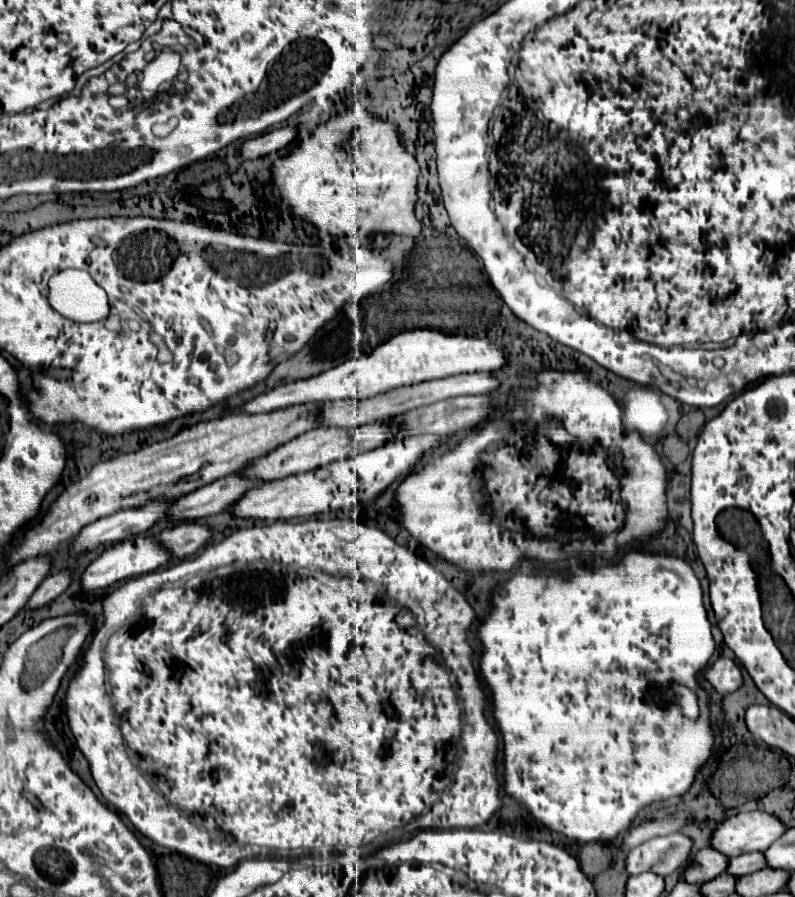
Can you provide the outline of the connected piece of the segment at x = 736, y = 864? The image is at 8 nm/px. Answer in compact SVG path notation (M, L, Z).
M752 852L752 854L742 854L742 856L736 856L736 858L730 858L726 874L732 874L732 876L738 878L738 876L746 876L746 874L752 874L756 870L762 870L762 868L766 868L764 854Z

